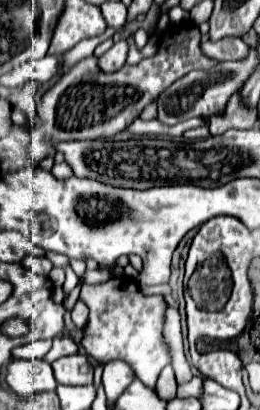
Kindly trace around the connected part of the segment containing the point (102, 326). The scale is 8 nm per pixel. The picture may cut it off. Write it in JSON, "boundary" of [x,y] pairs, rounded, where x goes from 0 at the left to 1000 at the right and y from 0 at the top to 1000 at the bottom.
{"boundary":[[[431,676],[423,685],[377,695],[323,690],[308,705],[308,734],[323,734],[346,754],[346,778],[315,822],[315,846],[331,861],[392,885],[423,876],[485,880],[515,900],[523,920],[592,949],[615,905],[654,885],[646,851],[623,827],[631,724],[562,724],[538,715],[523,685],[492,676]]]}

